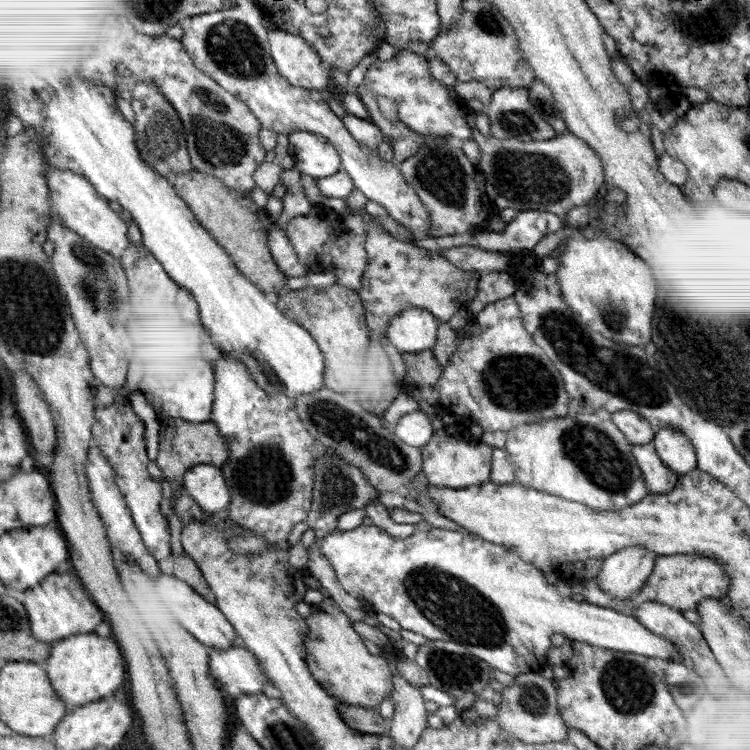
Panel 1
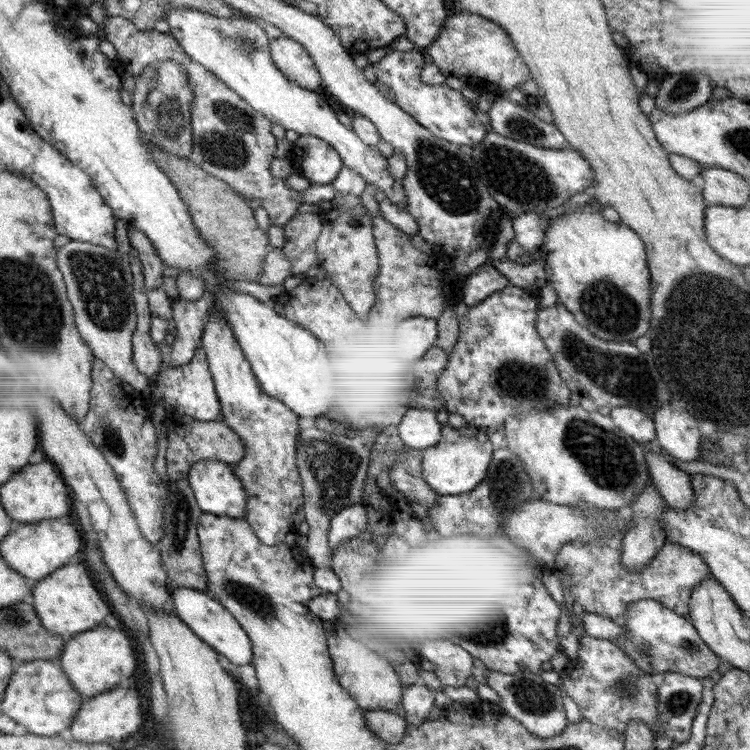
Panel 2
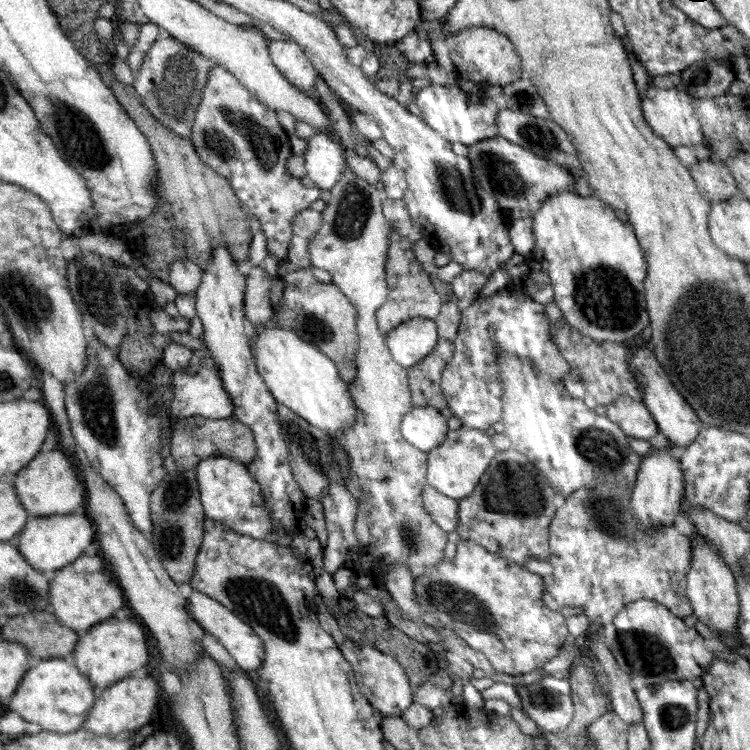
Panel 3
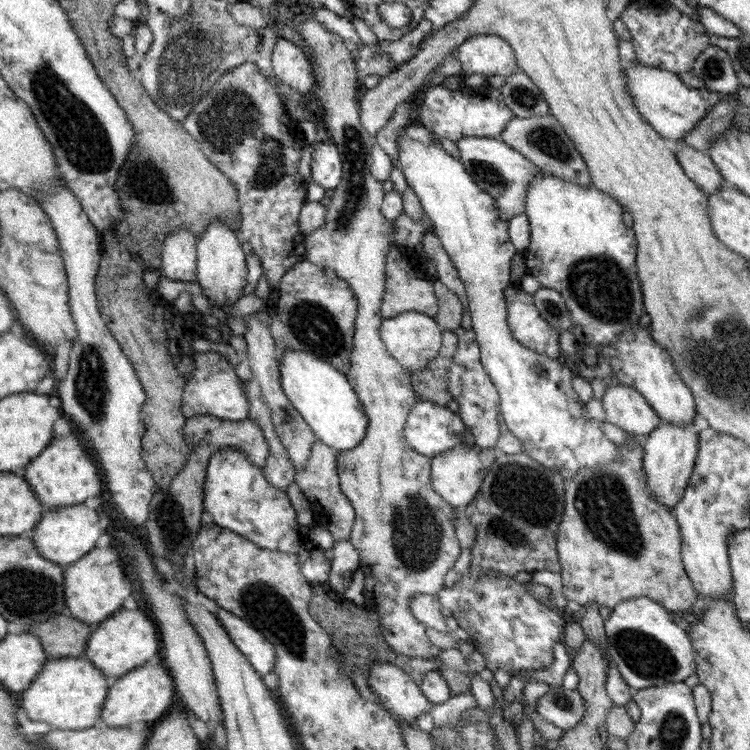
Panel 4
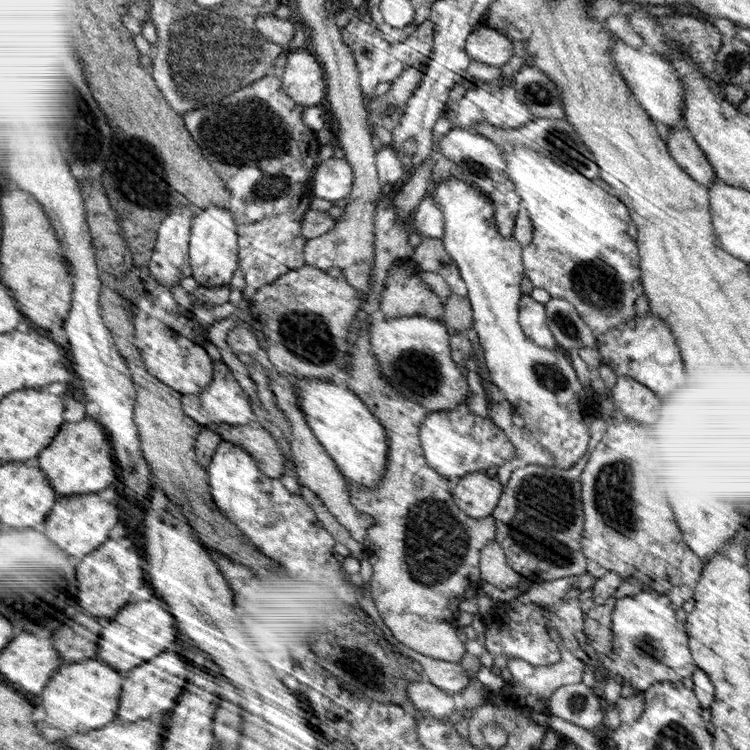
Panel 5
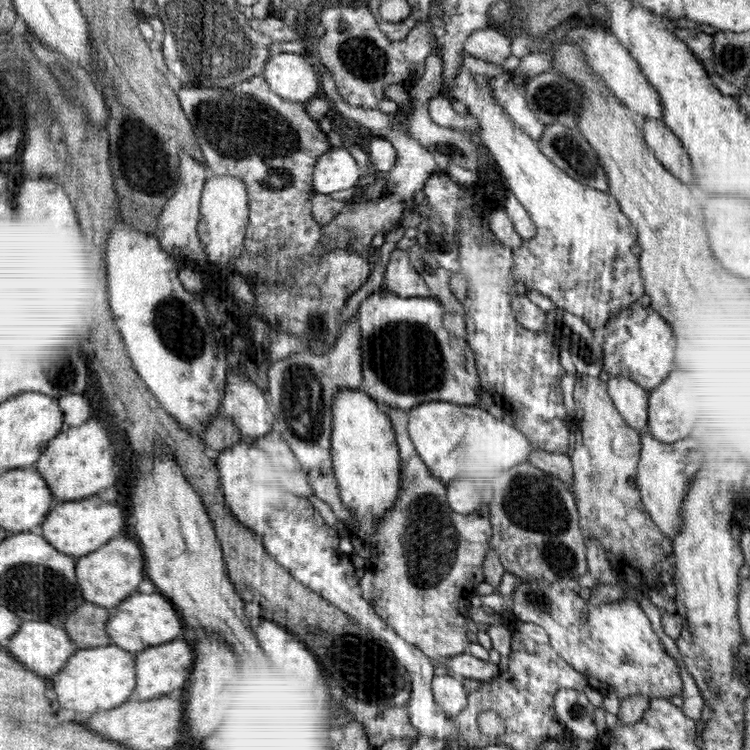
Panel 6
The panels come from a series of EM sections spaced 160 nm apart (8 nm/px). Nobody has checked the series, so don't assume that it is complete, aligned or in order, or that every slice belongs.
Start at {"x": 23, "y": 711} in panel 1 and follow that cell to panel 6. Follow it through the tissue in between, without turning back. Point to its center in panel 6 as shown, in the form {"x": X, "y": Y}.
{"x": 99, "y": 679}

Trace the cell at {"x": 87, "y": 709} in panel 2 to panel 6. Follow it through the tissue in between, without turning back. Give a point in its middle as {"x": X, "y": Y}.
{"x": 162, "y": 669}

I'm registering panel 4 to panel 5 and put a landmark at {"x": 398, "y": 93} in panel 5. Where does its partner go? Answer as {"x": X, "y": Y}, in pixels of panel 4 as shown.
{"x": 391, "y": 90}

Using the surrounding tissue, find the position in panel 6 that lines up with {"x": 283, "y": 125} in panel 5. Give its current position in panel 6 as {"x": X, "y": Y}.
{"x": 275, "y": 119}

